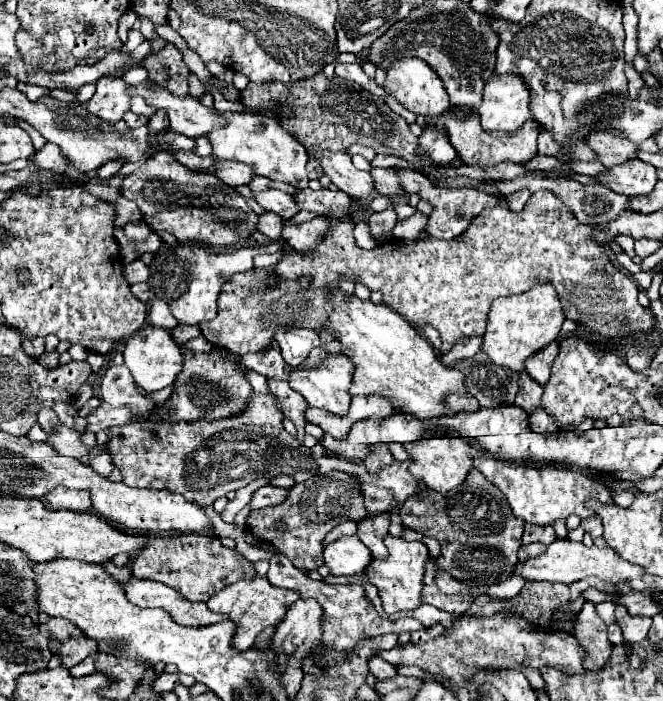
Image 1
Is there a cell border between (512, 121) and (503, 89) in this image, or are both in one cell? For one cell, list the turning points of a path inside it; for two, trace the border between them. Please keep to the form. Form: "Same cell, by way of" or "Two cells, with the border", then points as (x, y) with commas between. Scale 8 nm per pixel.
Same cell, by way of (505, 105)

